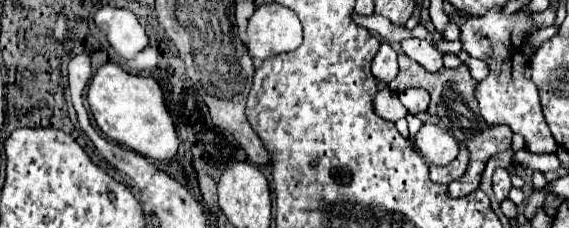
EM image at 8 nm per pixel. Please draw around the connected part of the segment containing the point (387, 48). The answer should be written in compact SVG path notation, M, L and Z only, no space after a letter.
M387 41L381 43L381 49L373 59L371 71L379 81L387 81L389 83L391 79L395 79L395 75L397 75L397 53Z

